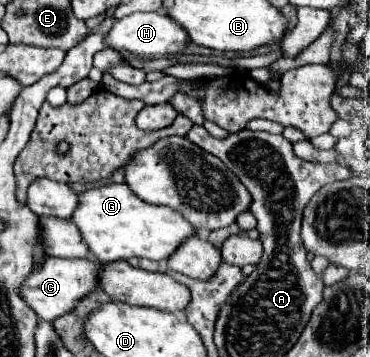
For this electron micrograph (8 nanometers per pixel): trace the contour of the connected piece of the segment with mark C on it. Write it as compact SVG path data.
M46 256L38 264L34 264L32 272L26 276L26 280L20 286L20 298L36 312L40 320L52 322L54 318L70 312L70 308L76 306L80 298L84 298L88 292L92 292L98 284L98 270L100 262L92 256L88 258L54 258Z

